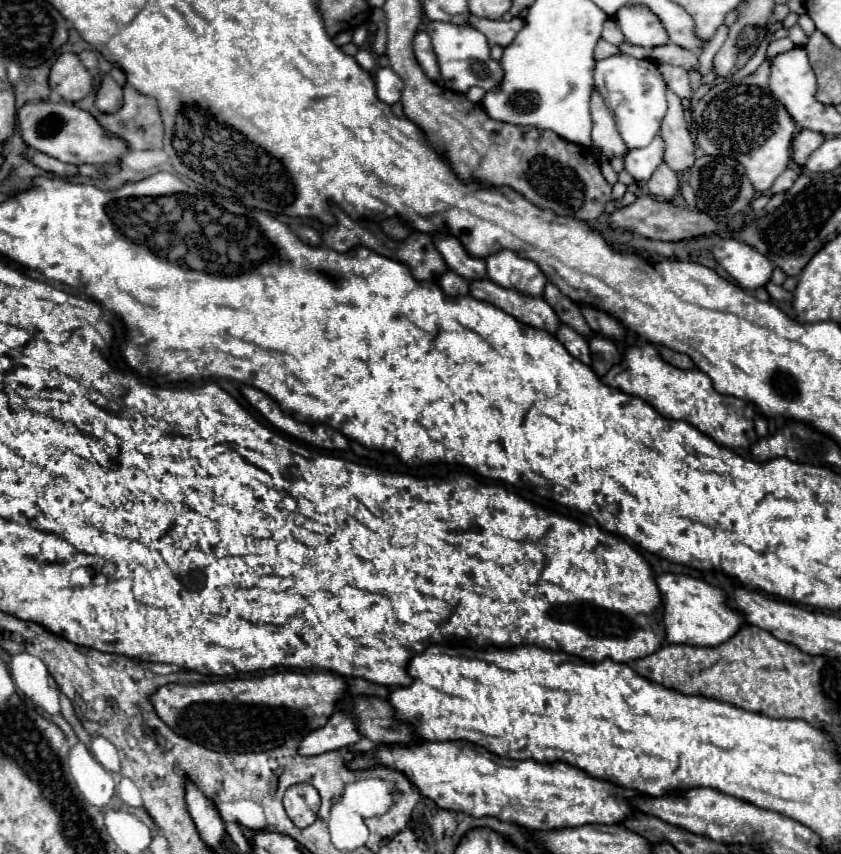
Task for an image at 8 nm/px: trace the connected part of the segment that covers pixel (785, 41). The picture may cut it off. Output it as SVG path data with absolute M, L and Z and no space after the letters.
M779 38L779 40L773 40L773 42L769 44L769 48L767 48L767 56L771 58L771 56L781 54L781 52L787 52L787 50L791 50L791 48L795 48L795 44L791 42L791 38Z

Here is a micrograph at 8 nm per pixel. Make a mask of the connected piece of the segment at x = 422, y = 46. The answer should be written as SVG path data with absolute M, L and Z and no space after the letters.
M417 32L415 40L413 40L413 50L415 50L415 58L421 64L421 68L425 70L425 74L435 82L441 84L441 76L439 76L439 66L435 60L435 52L431 46L431 38L427 36L427 32Z

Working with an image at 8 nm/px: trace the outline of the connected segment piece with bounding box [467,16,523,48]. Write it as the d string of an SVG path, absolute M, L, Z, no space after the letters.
M469 16L467 24L471 24L473 28L477 28L479 32L483 32L489 40L489 46L507 46L511 44L511 40L515 38L515 34L521 30L523 20L521 18L513 18L509 22L505 20L489 20L489 18L477 18L477 16Z

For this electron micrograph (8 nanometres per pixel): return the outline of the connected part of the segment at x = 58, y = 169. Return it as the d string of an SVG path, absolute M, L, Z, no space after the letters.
M29 152L27 154L27 160L47 172L53 172L53 174L59 174L59 176L73 176L77 174L77 166L73 164L65 164L65 162L59 162L47 154L41 154L41 152Z

